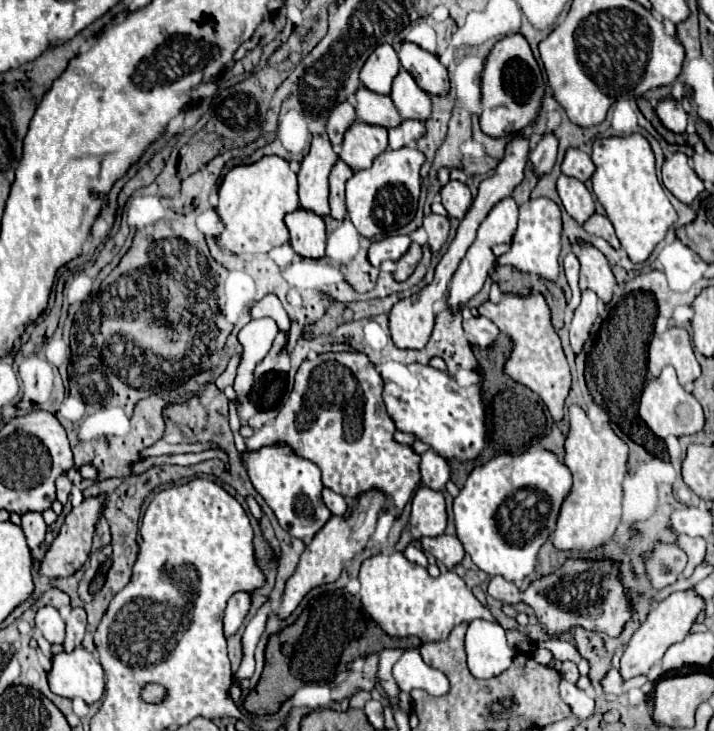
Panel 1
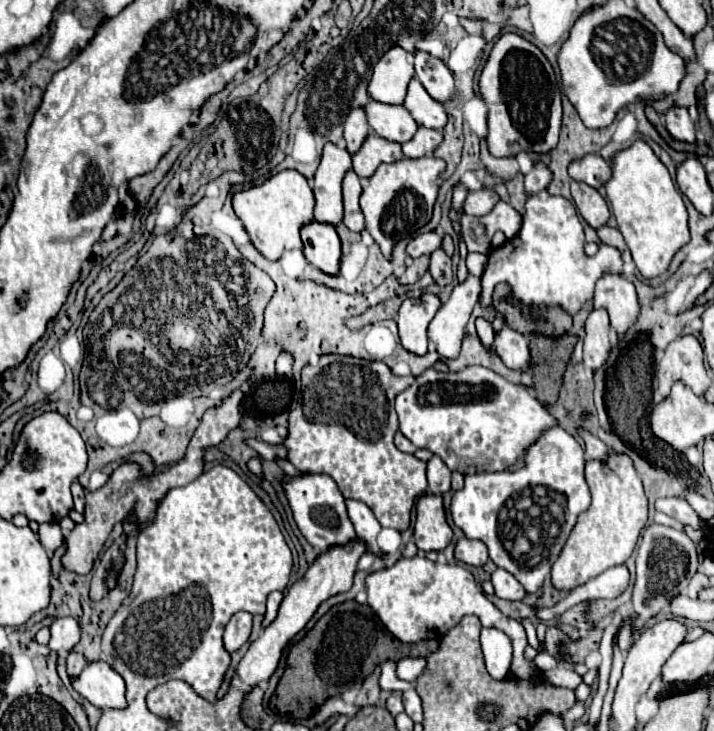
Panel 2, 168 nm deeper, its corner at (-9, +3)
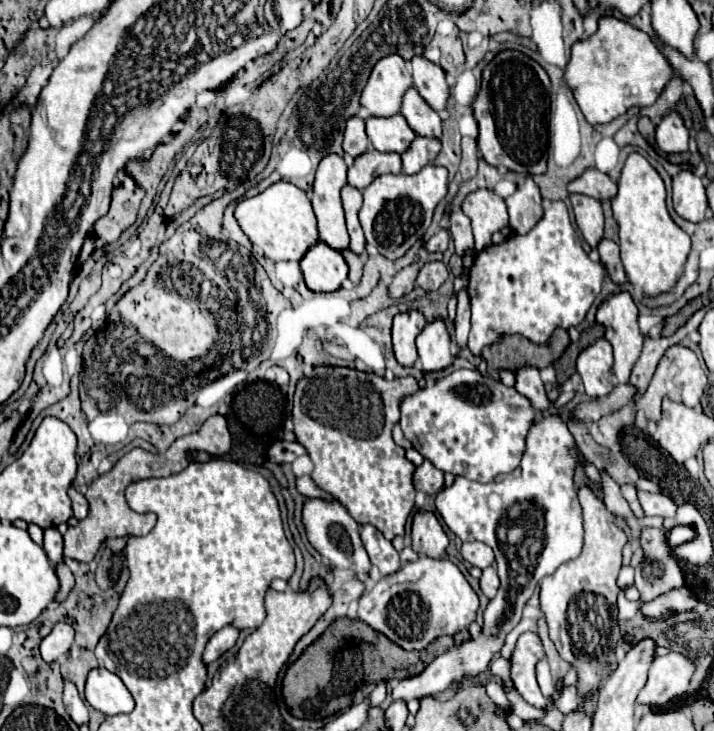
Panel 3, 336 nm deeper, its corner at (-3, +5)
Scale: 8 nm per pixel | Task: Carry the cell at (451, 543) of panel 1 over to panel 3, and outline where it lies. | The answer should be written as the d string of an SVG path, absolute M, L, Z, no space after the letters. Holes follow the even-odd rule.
M480 541L464 543L464 545L462 545L462 557L464 557L470 565L476 565L476 567L480 567L480 569L490 567L490 565L496 561L492 547L488 547L486 543L480 543Z

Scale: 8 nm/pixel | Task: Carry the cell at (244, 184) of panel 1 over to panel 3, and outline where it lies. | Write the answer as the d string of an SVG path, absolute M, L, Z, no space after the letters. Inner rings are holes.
M278 181L260 195L240 201L236 207L236 219L252 245L260 247L272 261L300 261L308 249L318 243L316 215L308 195L286 181Z

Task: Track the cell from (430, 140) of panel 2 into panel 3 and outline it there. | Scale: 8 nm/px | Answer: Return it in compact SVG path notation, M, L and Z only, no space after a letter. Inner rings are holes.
M416 137L406 153L402 153L402 163L404 163L404 173L414 175L418 173L424 165L434 163L436 155L440 153L440 141L438 139L426 139L426 137Z

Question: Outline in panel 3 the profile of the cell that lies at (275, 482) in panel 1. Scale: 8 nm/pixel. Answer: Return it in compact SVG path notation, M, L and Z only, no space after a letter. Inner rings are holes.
M306 499L304 503L304 525L308 531L308 541L318 549L318 553L330 561L332 567L346 567L354 575L364 577L370 573L370 559L360 541L358 523L348 515L340 501L326 503L322 499Z

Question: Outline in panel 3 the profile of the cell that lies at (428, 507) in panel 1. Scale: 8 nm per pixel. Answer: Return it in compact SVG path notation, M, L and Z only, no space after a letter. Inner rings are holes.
M418 513L412 523L412 549L418 555L440 559L446 555L448 537L434 513Z

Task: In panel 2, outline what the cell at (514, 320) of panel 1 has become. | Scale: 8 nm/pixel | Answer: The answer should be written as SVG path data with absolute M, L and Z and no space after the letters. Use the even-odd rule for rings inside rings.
M578 429L578 433L586 445L586 459L604 459L608 455L608 447L596 435L586 429Z

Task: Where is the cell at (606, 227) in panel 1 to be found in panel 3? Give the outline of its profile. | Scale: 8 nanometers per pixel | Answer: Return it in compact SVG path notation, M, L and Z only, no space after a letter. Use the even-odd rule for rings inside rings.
M602 239L600 245L598 245L598 253L600 253L602 265L606 267L606 273L612 277L612 281L618 283L618 285L624 285L626 283L626 273L624 273L622 261L620 261L618 245L614 241Z

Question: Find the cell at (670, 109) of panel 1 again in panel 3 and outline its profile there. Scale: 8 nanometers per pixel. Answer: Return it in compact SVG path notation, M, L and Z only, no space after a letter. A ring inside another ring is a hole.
M668 113L656 127L656 143L664 153L688 151L688 129L678 113Z

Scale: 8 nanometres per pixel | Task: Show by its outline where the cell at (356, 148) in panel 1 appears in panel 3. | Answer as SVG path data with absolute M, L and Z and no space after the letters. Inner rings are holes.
M368 149L364 155L354 159L354 165L348 169L348 183L364 191L376 177L384 173L402 173L402 161L398 153L380 153Z

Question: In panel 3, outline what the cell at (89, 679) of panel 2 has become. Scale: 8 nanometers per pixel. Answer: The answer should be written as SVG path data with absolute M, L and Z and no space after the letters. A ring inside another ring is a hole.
M96 667L88 673L86 699L96 711L104 715L130 713L134 709L134 697L122 679L116 673L110 673L106 667Z

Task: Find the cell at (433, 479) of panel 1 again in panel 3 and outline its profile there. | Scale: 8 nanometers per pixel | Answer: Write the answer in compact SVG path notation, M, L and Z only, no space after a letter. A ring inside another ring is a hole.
M424 461L414 473L414 487L426 495L438 493L444 487L444 473L430 461Z

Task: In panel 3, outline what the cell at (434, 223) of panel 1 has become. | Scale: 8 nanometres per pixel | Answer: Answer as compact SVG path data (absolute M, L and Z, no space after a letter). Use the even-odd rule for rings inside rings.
M434 261L420 269L416 285L422 287L424 291L436 291L446 281L446 277L448 277L448 267L442 261Z

